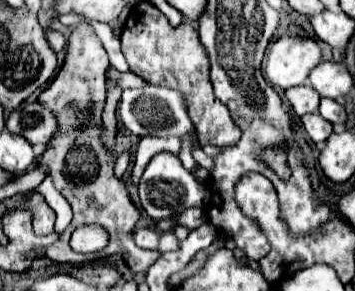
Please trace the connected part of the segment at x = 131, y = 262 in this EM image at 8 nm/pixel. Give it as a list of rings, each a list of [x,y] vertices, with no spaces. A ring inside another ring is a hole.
[[[87,23],[77,25],[71,33],[65,63],[63,63],[61,71],[57,73],[53,83],[37,97],[37,101],[55,115],[59,127],[57,127],[55,135],[51,137],[51,141],[45,145],[45,151],[37,157],[35,165],[39,169],[47,171],[47,175],[53,179],[53,185],[57,187],[57,191],[69,201],[69,205],[73,209],[73,221],[53,245],[49,245],[45,249],[37,249],[33,255],[47,255],[61,263],[83,265],[83,263],[91,263],[95,259],[103,259],[103,257],[121,253],[125,265],[133,273],[145,273],[149,269],[151,261],[155,261],[159,257],[159,253],[143,251],[133,243],[133,227],[137,225],[141,213],[139,213],[137,205],[131,201],[125,181],[119,179],[113,171],[115,159],[117,159],[115,153],[109,147],[105,147],[105,143],[101,139],[101,133],[103,133],[101,115],[103,115],[105,93],[107,93],[105,91],[105,69],[107,67],[109,67],[109,57],[107,57],[103,43],[95,35],[95,31]],[[81,223],[105,225],[111,235],[109,247],[99,253],[93,253],[93,255],[75,253],[69,247],[69,235]]]

